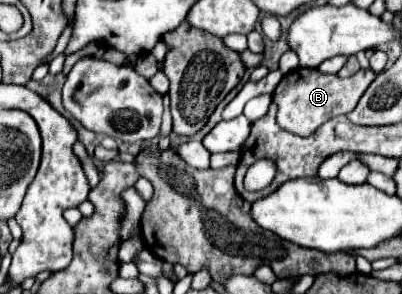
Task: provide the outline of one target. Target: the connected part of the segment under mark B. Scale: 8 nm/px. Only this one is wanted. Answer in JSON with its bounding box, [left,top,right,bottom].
[273,68,375,136]

